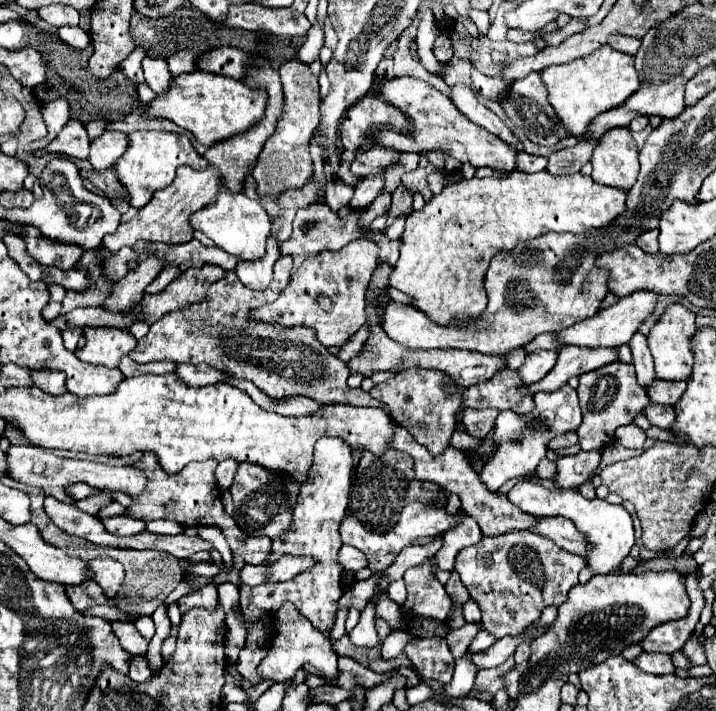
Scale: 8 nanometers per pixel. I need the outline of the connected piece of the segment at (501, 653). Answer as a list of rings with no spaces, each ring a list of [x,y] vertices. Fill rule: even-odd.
[[[527,632],[523,636],[505,636],[501,640],[497,640],[491,648],[479,652],[479,654],[473,654],[471,656],[471,662],[477,666],[477,670],[483,670],[483,668],[495,668],[499,664],[503,664],[513,652],[515,648],[519,646],[519,642],[527,636]]]

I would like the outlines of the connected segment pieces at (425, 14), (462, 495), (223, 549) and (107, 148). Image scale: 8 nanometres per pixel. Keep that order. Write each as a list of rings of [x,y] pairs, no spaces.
[[[423,10],[421,12],[421,24],[419,24],[419,34],[417,34],[417,52],[421,58],[421,64],[429,70],[429,72],[437,72],[441,68],[441,62],[437,62],[435,54],[433,54],[433,42],[439,36],[437,26],[435,26],[435,18],[431,10]]]
[[[395,424],[395,440],[391,442],[391,446],[395,450],[403,450],[407,454],[413,456],[415,460],[415,474],[419,476],[419,480],[429,480],[429,482],[435,482],[439,484],[443,490],[451,492],[451,494],[457,494],[459,500],[461,500],[461,508],[473,516],[477,520],[477,524],[481,526],[481,532],[485,536],[499,536],[503,532],[509,532],[509,530],[525,530],[525,528],[531,528],[539,522],[537,516],[531,516],[527,512],[523,512],[519,506],[511,504],[507,494],[499,494],[499,492],[489,492],[485,488],[485,484],[479,480],[479,474],[471,468],[471,464],[465,460],[463,452],[461,450],[455,450],[455,448],[447,448],[443,454],[439,454],[437,458],[433,458],[427,448],[423,448],[421,444],[415,442],[415,438],[399,428],[399,424]]]
[[[199,526],[198,534],[201,538],[213,544],[214,548],[221,554],[226,566],[232,569],[233,561],[231,551],[221,530],[214,526]]]
[[[103,132],[99,138],[91,140],[89,162],[93,170],[105,170],[115,164],[115,160],[125,152],[127,136],[123,132]]]

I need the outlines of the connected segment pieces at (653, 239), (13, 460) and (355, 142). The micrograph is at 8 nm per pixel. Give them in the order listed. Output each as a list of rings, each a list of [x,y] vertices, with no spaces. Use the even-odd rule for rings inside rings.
[[[653,228],[653,230],[649,230],[649,232],[643,232],[643,236],[639,236],[639,240],[635,242],[641,250],[645,250],[645,252],[657,252],[657,236],[659,236],[659,230],[657,228]]]
[[[9,446],[7,448],[7,476],[25,484],[25,486],[35,486],[35,488],[63,488],[69,484],[85,482],[93,488],[103,488],[111,492],[123,492],[127,496],[139,496],[145,490],[147,478],[139,468],[115,468],[99,462],[89,462],[89,460],[71,460],[71,458],[59,458],[43,448],[37,446]]]
[[[367,94],[367,96],[363,96],[361,100],[357,100],[357,104],[351,106],[351,110],[345,114],[345,118],[343,118],[341,126],[339,126],[339,136],[341,136],[341,142],[343,142],[343,152],[341,152],[341,166],[339,166],[339,170],[337,170],[335,176],[337,176],[337,180],[341,180],[343,184],[347,184],[347,186],[357,186],[357,182],[363,180],[361,176],[355,176],[349,166],[351,166],[351,162],[355,160],[357,150],[369,140],[371,130],[375,130],[377,126],[391,126],[393,130],[407,132],[407,130],[411,128],[411,122],[407,120],[407,116],[405,116],[399,108],[391,106],[389,102],[385,102],[385,100],[379,98],[379,96]]]

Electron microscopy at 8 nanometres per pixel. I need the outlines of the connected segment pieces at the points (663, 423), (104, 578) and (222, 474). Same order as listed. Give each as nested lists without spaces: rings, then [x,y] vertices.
[[[649,404],[643,412],[647,414],[649,422],[651,422],[653,426],[659,426],[659,428],[671,428],[673,422],[675,422],[675,408],[673,408],[673,406]]]
[[[99,556],[89,562],[91,572],[95,572],[95,582],[103,588],[107,596],[115,596],[123,584],[123,566],[121,562],[109,558],[109,556]]]
[[[223,460],[223,462],[217,466],[217,470],[215,470],[215,480],[217,480],[217,484],[219,484],[223,490],[227,490],[227,488],[231,486],[231,480],[233,480],[233,476],[235,476],[235,466],[239,466],[239,462],[235,462],[235,460]]]

